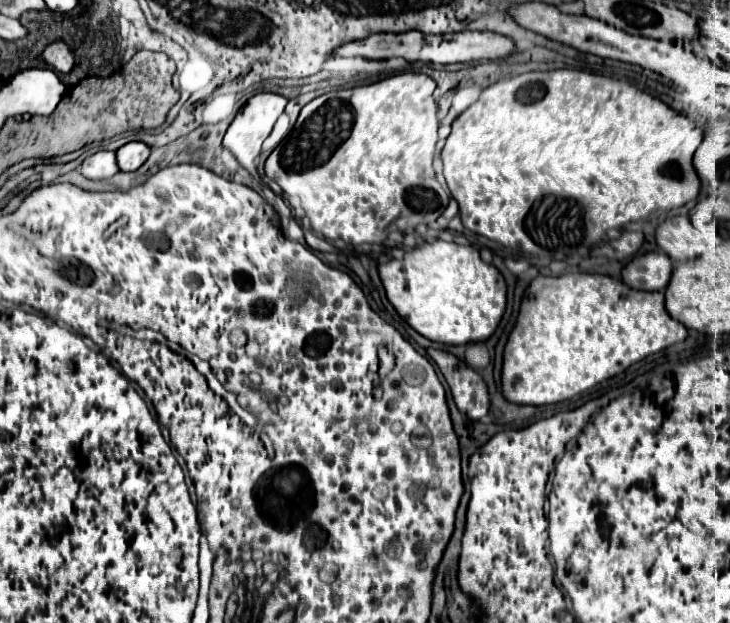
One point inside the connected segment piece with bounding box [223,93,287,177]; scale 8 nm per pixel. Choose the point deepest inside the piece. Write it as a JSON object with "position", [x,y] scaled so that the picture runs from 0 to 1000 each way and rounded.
{"position":[344,204]}

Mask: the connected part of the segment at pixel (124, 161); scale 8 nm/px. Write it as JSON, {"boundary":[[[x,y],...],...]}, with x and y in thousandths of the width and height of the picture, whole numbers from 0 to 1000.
{"boundary":[[[193,226],[174,230],[160,239],[160,265],[166,268],[166,274],[188,274],[204,255],[204,246],[207,239]]]}

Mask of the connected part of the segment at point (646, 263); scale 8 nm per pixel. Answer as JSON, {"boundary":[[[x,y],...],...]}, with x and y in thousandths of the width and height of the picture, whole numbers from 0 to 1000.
{"boundary":[[[897,403],[875,409],[867,419],[862,419],[851,441],[853,451],[867,464],[911,467],[911,461],[919,451],[919,438],[922,438],[919,416],[911,406]]]}

